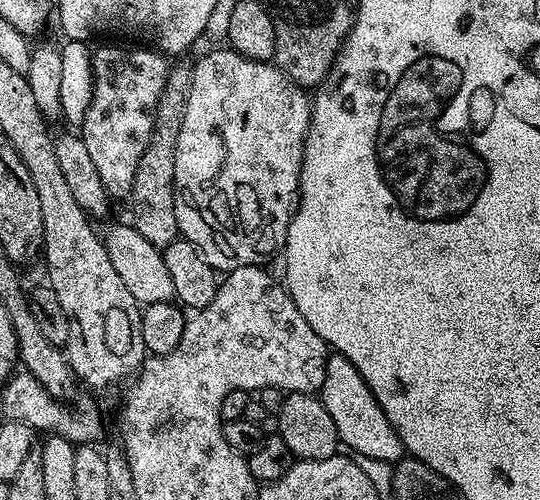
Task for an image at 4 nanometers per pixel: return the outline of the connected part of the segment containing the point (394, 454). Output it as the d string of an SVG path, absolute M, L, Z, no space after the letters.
M332 353L328 357L321 397L325 412L333 416L333 425L337 428L340 443L346 449L348 446L352 455L369 456L369 460L385 460L392 464L404 457L403 441L393 424L389 424L389 416L381 412L381 404L377 404L369 384L365 384L361 372L357 372L357 368L353 368L353 364L349 364L343 354Z

